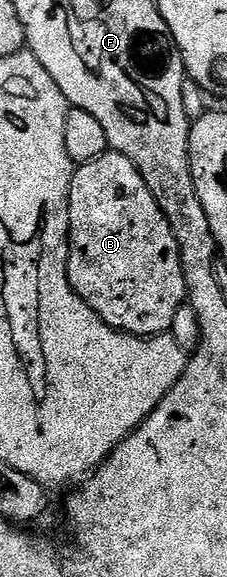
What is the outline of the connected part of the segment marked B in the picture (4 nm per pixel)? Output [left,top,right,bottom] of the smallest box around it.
[68,151,188,337]

